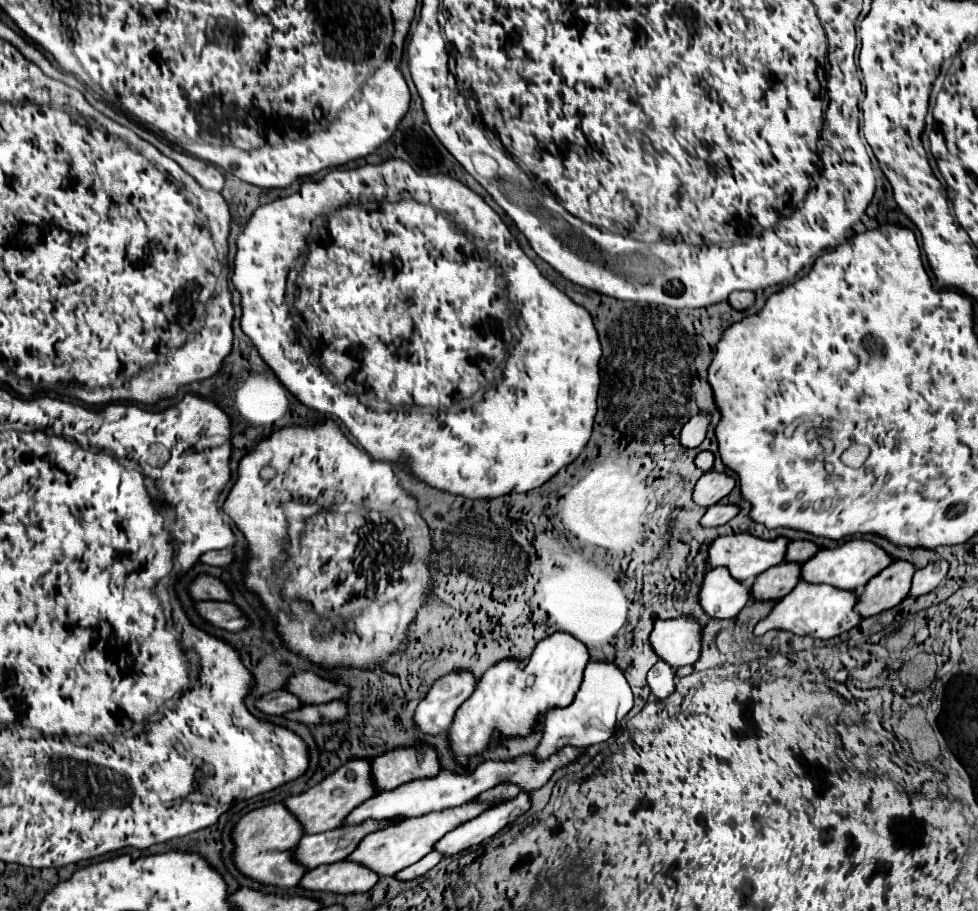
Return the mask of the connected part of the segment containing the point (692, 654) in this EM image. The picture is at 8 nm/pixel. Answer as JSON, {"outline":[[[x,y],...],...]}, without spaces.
{"outline":[[[680,615],[676,619],[658,621],[652,631],[652,647],[660,659],[672,667],[692,665],[700,657],[704,629],[692,615]]]}

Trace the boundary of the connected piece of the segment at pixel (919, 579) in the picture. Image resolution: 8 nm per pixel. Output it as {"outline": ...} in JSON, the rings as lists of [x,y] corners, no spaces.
{"outline":[[[940,559],[936,563],[930,563],[926,567],[922,567],[920,571],[914,573],[912,579],[912,589],[910,595],[918,597],[918,595],[926,595],[930,591],[934,591],[936,587],[940,587],[940,583],[946,579],[950,569],[950,563],[946,559]]]}

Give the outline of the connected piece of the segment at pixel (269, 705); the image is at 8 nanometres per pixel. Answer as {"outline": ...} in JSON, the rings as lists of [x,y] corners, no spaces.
{"outline":[[[278,689],[278,691],[272,691],[270,695],[264,695],[256,707],[268,715],[286,715],[294,709],[300,709],[302,701],[288,689]]]}

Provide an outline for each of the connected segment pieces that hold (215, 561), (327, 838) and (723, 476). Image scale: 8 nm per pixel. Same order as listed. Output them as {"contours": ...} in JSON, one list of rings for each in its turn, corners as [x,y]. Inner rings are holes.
{"contours":[[[[222,549],[222,551],[210,551],[206,555],[202,555],[202,563],[206,565],[216,565],[216,567],[228,567],[234,563],[234,551],[232,549]]],[[[366,819],[364,823],[340,825],[332,831],[304,835],[304,839],[296,849],[296,859],[300,859],[300,863],[304,863],[308,869],[342,861],[358,847],[360,839],[382,827],[390,827],[390,825],[376,823],[376,819]]],[[[714,469],[702,473],[702,477],[696,483],[694,489],[694,501],[700,507],[712,507],[716,505],[722,497],[726,497],[736,485],[736,479],[728,473],[718,473]]]]}

